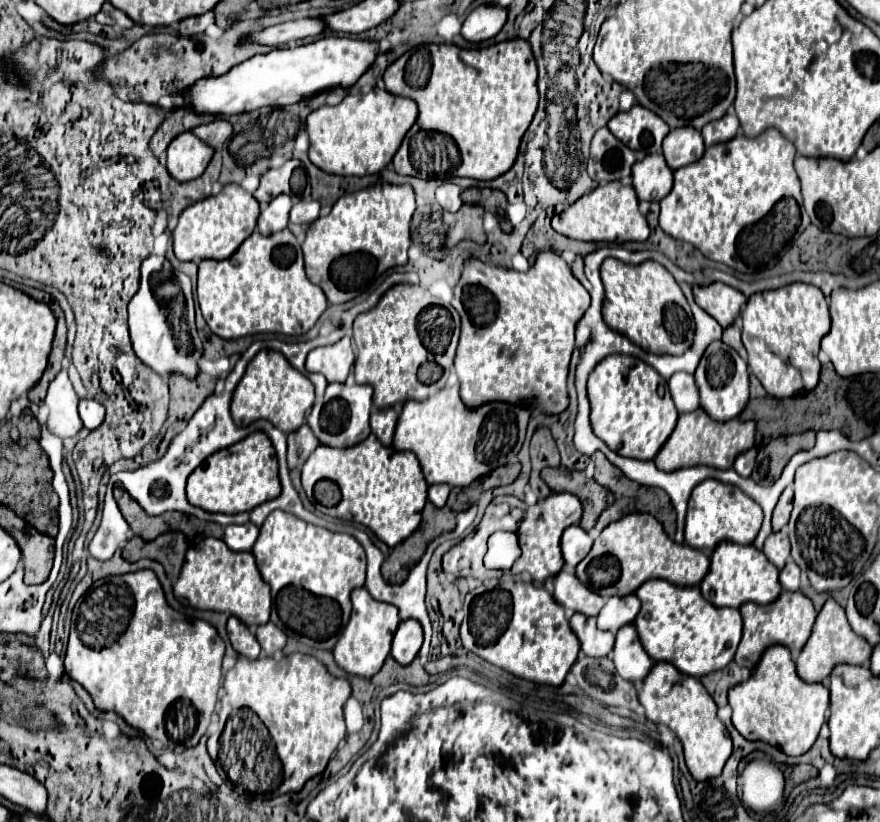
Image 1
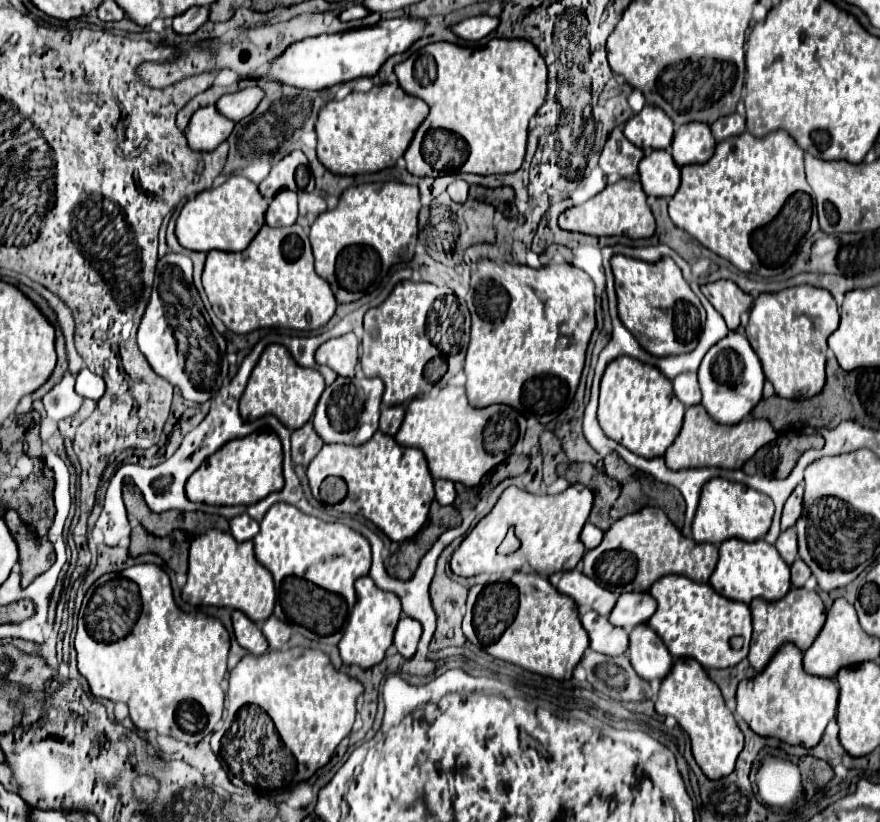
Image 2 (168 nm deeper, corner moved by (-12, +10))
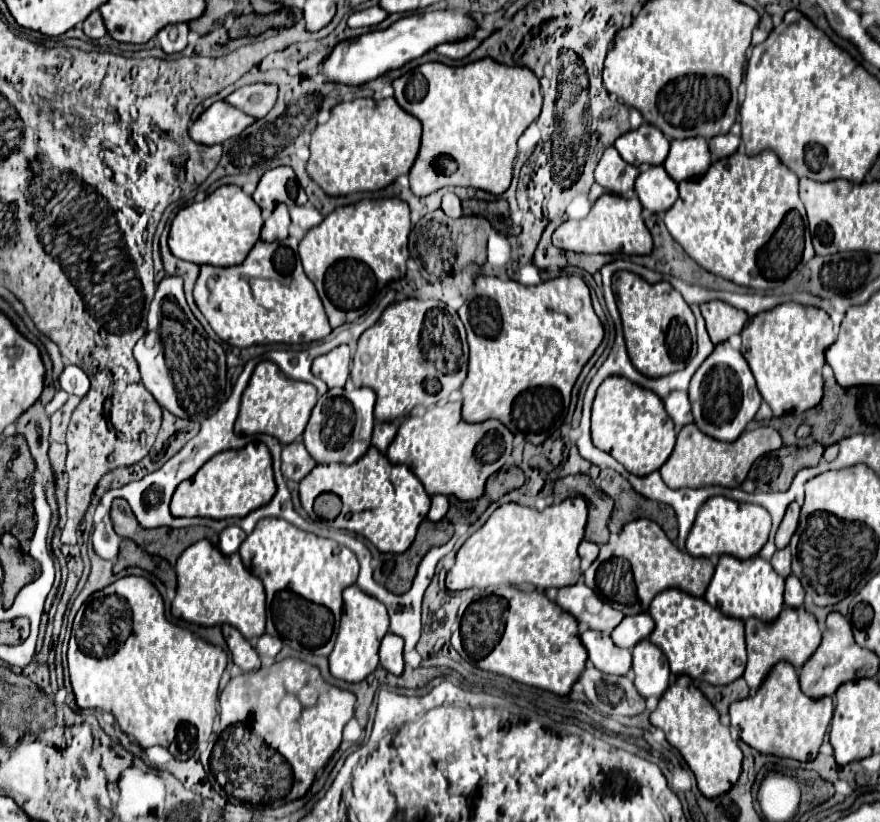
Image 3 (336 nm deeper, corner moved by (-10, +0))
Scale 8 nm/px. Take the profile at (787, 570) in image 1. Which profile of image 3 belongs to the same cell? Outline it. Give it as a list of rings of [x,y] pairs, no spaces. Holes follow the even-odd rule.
[[[789,575],[785,581],[785,605],[799,609],[803,605],[803,597],[805,597],[805,591],[801,587],[801,581],[795,575]]]

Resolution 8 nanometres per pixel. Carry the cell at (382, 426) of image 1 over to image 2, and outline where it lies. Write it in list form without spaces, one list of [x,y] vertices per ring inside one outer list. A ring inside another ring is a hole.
[[[395,405],[395,407],[383,407],[381,409],[381,423],[379,429],[387,435],[395,435],[403,423],[405,417],[405,407],[403,405]]]

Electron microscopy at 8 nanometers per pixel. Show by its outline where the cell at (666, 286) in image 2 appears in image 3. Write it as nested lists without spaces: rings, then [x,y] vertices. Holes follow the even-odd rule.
[[[617,271],[613,275],[613,293],[617,297],[617,307],[619,307],[619,313],[623,319],[625,343],[627,343],[627,351],[629,351],[629,359],[631,359],[633,367],[651,379],[683,369],[695,347],[695,317],[693,317],[689,305],[683,301],[683,297],[667,281],[651,285],[631,271]]]

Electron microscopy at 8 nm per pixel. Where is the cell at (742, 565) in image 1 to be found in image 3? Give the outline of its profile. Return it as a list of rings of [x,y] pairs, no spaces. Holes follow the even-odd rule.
[[[721,555],[715,567],[715,575],[707,587],[705,601],[711,607],[717,607],[727,617],[735,617],[741,621],[755,617],[765,623],[771,623],[777,619],[777,615],[783,609],[783,587],[785,587],[785,579],[781,579],[773,571],[771,563],[761,559],[759,555],[747,561],[739,561],[731,555]]]

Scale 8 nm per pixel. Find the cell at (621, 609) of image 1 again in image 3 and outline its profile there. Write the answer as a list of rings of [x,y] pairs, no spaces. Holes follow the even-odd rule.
[[[639,613],[639,615],[631,615],[625,617],[611,633],[611,639],[617,647],[625,647],[625,649],[633,649],[641,639],[647,639],[653,631],[655,623],[651,619],[649,613]]]

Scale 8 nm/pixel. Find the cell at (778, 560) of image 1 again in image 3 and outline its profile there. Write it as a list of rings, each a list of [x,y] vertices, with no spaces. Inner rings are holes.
[[[781,549],[777,551],[773,557],[771,557],[771,565],[773,569],[781,575],[781,577],[787,577],[791,573],[791,555],[789,555],[789,549]]]

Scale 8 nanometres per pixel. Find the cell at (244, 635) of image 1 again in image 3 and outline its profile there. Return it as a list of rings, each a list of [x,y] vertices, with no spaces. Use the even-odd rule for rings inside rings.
[[[223,625],[223,637],[227,641],[227,647],[231,651],[233,663],[241,669],[241,671],[253,671],[261,667],[261,659],[257,655],[257,651],[249,645],[249,641],[231,625]]]

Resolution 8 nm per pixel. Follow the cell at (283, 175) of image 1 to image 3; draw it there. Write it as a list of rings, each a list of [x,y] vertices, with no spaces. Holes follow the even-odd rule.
[[[275,167],[261,177],[261,181],[253,193],[253,201],[261,207],[265,219],[271,215],[271,211],[279,203],[293,205],[289,193],[287,193],[287,181],[293,177],[295,177],[295,173],[289,167]]]

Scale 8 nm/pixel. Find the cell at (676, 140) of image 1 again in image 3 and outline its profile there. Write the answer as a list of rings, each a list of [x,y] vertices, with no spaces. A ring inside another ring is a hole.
[[[691,137],[671,143],[671,151],[663,163],[675,183],[705,175],[711,165],[711,153],[703,137]]]

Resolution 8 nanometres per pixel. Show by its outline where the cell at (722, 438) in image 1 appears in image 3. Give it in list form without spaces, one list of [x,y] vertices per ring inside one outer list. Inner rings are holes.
[[[695,423],[685,425],[677,435],[677,445],[665,465],[659,469],[663,481],[671,489],[683,487],[707,487],[707,485],[723,485],[723,487],[741,487],[745,481],[753,461],[769,451],[781,447],[781,435],[773,427],[757,427],[741,433],[741,437],[733,443],[723,443],[711,439],[709,435],[697,431]]]

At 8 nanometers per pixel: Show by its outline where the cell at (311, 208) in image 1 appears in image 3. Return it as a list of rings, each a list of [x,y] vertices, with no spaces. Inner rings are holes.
[[[293,205],[289,213],[291,213],[291,223],[301,227],[303,231],[309,231],[323,221],[321,213],[313,205]]]

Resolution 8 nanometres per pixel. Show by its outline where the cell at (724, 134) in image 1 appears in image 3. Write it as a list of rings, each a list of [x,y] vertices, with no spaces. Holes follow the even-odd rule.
[[[731,133],[717,135],[709,143],[709,151],[711,151],[713,159],[725,159],[739,149],[739,143],[741,143],[741,139],[737,135],[731,135]]]

